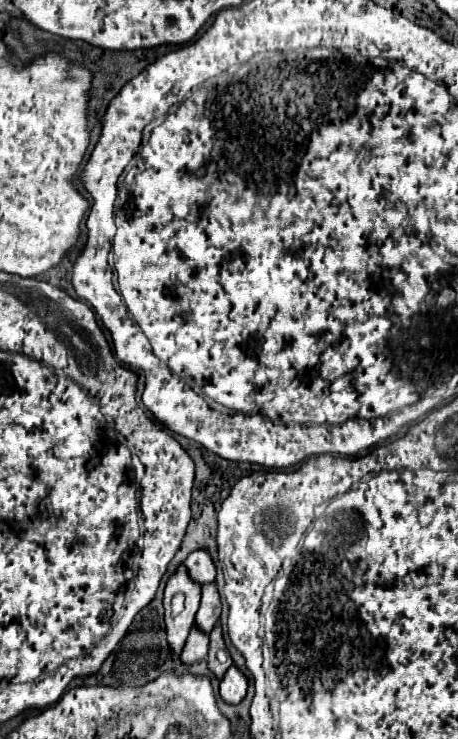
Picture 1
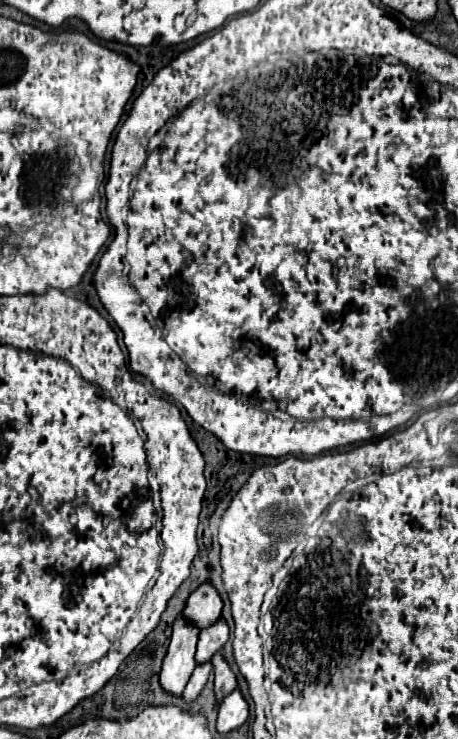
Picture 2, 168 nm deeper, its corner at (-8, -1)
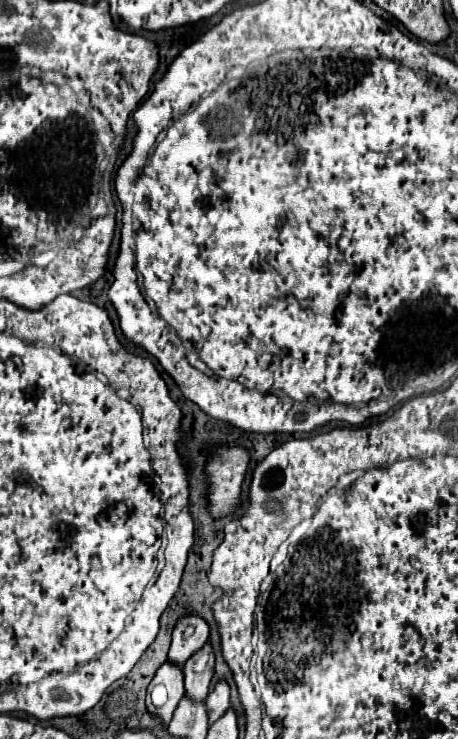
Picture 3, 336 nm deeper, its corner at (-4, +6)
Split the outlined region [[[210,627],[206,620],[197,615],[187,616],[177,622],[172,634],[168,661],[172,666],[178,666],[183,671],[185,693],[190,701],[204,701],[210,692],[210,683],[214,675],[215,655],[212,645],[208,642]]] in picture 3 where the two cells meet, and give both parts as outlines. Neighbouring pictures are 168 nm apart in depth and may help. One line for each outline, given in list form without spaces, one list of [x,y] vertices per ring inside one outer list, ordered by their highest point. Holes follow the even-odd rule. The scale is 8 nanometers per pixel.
[[[197,615],[187,616],[177,622],[172,634],[168,661],[172,666],[184,667],[187,660],[196,655],[208,643],[210,627]]]
[[[208,642],[205,643],[202,649],[196,655],[191,656],[185,666],[182,667],[183,671],[183,682],[185,693],[184,696],[187,696],[190,701],[204,701],[207,698],[207,694],[210,692],[210,683],[211,679],[213,679],[214,675],[214,663],[215,663],[215,655],[213,652],[212,645]]]

